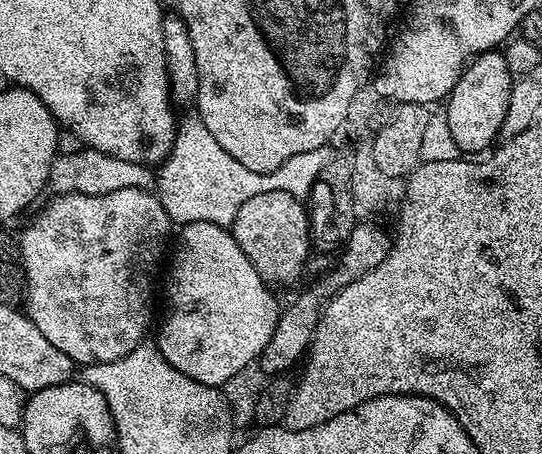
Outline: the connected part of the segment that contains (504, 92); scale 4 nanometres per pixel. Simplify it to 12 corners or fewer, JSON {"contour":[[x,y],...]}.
{"contour":[[498,49],[474,56],[444,100],[462,153],[495,146],[514,80]]}

